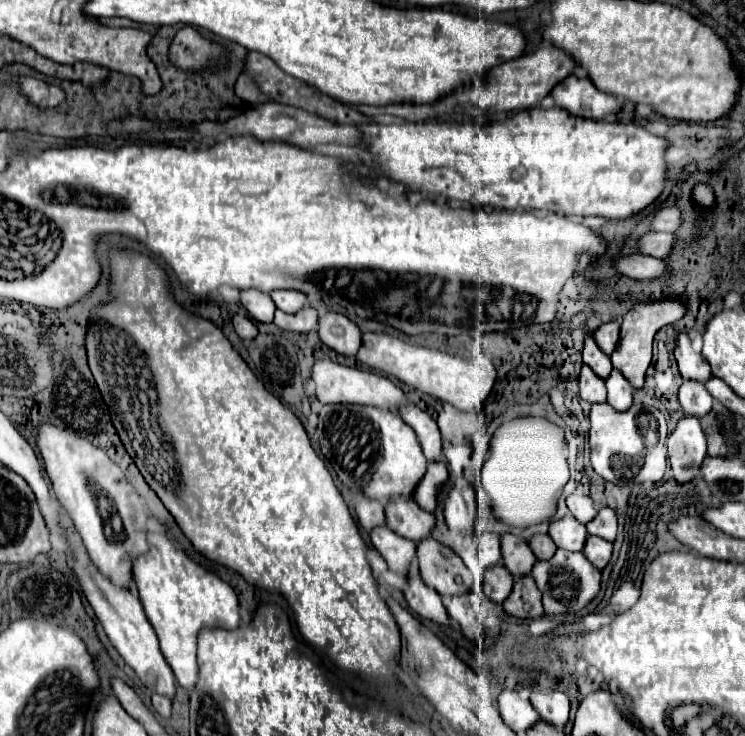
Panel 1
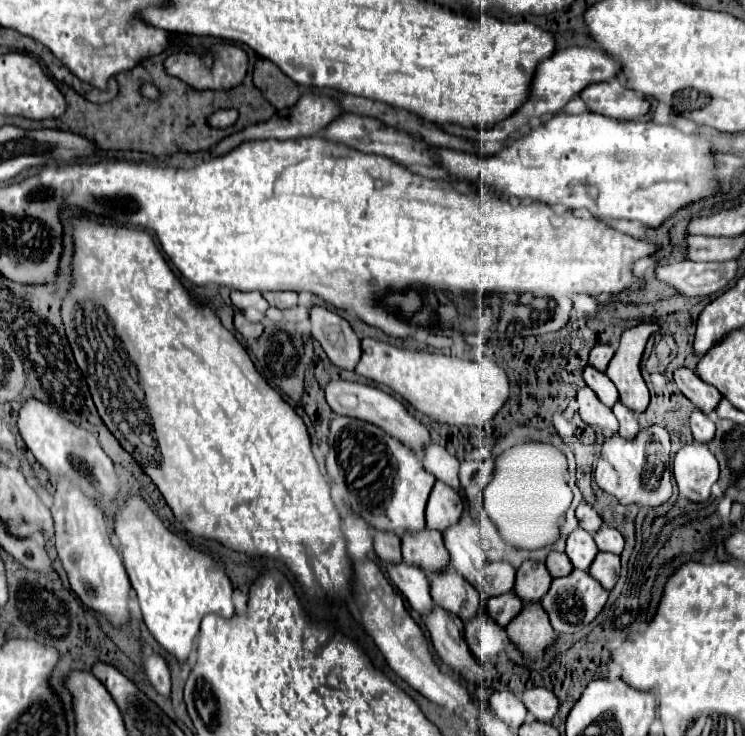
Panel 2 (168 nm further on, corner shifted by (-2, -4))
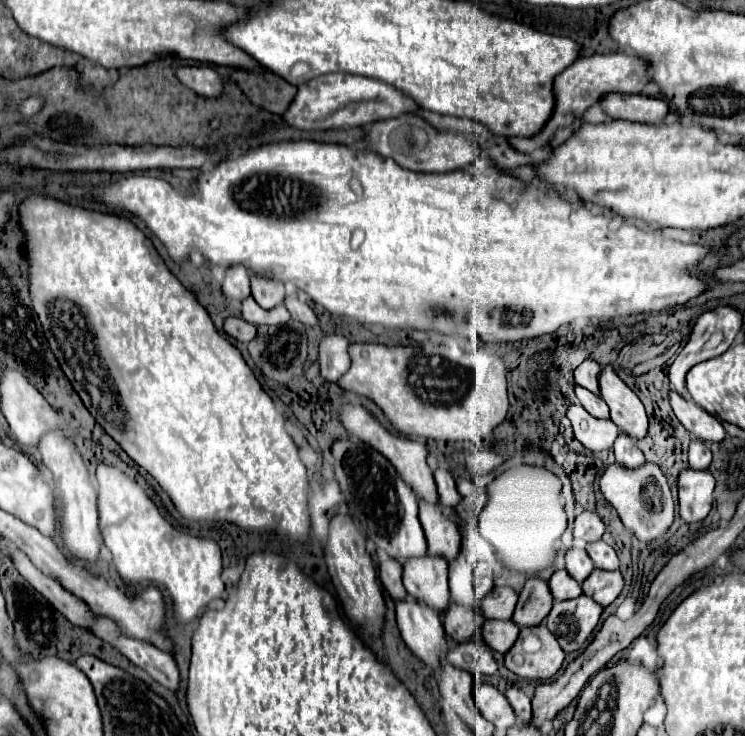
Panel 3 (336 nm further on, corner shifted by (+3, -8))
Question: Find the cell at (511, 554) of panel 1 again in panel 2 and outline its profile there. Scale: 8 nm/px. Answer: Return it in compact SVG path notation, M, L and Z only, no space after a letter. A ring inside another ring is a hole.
M525 560L515 574L515 594L525 602L541 600L541 596L549 590L553 578L549 578L549 572L543 562Z

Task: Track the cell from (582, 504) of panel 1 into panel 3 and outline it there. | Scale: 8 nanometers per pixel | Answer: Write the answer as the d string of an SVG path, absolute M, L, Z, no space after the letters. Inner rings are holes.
M582 512L574 520L574 538L584 542L598 542L604 534L604 522L596 512Z

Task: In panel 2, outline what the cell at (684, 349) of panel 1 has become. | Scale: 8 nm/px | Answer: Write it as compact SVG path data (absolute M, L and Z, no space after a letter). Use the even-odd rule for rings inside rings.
M679 368L673 374L679 390L695 404L695 408L699 408L705 414L713 414L715 406L721 400L721 394L715 386L699 380L697 372L691 368Z

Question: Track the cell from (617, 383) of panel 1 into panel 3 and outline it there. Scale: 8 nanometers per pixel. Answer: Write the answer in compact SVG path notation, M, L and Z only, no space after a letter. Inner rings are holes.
M620 432L620 436L614 442L614 454L616 454L616 462L622 464L622 468L640 468L640 464L646 462L636 442L624 432Z

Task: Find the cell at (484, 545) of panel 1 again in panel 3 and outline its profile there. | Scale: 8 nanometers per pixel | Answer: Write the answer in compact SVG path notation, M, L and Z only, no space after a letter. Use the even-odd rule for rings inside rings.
M494 588L482 602L482 614L488 620L510 620L518 602L518 594L512 588Z

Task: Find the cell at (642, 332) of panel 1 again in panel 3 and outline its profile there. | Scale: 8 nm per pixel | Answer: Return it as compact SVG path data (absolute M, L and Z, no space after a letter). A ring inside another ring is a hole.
M604 366L600 374L600 396L610 408L610 420L630 438L642 440L648 432L648 416L642 402L618 378L612 366Z

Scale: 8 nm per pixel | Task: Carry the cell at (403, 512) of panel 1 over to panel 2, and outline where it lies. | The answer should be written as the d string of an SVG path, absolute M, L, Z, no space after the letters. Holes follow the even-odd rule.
M423 528L421 532L405 532L401 536L401 552L407 564L417 564L427 574L439 572L449 564L449 552L443 546L439 530Z

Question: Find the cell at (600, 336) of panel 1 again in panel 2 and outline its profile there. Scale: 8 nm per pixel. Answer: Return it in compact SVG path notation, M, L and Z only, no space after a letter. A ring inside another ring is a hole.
M597 344L597 346L591 350L591 354L589 354L589 364L595 366L597 370L605 372L605 368L607 368L607 364L611 362L613 354L615 354L615 350L613 350L611 344Z

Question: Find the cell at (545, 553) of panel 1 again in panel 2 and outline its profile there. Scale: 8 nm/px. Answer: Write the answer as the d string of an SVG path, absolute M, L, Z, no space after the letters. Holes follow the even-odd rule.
M549 552L547 560L545 560L545 566L547 566L547 570L549 570L549 574L553 578L567 576L571 572L571 568L573 568L571 566L571 560L567 558L565 552Z

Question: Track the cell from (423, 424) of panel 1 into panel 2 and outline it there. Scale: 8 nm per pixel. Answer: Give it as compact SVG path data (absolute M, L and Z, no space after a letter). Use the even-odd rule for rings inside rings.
M429 442L423 450L423 466L437 478L437 480L445 480L445 484L459 488L459 460L455 456L451 456L443 446Z

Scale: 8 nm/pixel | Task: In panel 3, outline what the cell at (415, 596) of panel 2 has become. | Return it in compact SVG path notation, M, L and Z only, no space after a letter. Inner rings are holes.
M408 596L396 604L396 620L410 652L438 674L438 660L448 652L440 614Z

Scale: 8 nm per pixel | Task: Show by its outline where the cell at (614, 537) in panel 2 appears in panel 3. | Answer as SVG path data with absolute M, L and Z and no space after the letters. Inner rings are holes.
M592 542L586 546L588 556L592 558L594 566L600 570L618 570L618 556L614 552L612 546L608 546L606 542Z

